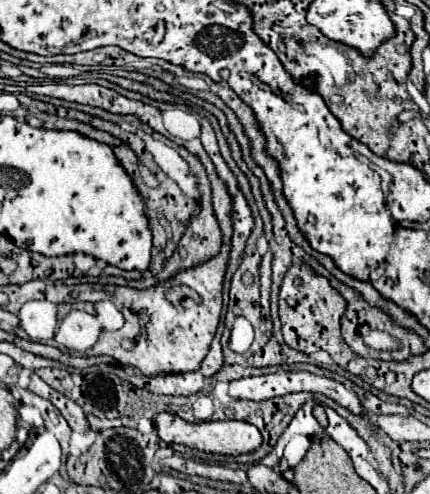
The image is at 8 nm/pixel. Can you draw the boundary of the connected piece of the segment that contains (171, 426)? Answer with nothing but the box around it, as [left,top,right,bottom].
[154,412,262,454]

